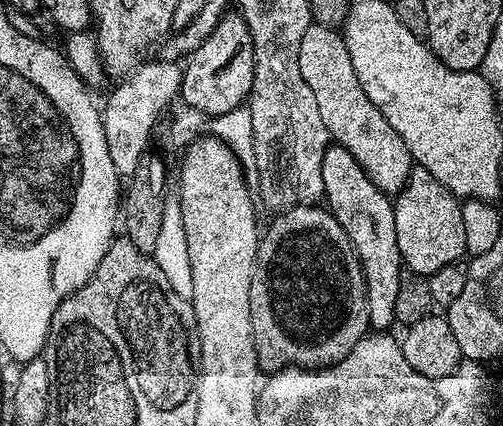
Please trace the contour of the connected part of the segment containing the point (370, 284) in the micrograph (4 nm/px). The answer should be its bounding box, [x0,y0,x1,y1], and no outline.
[322,144,402,331]

